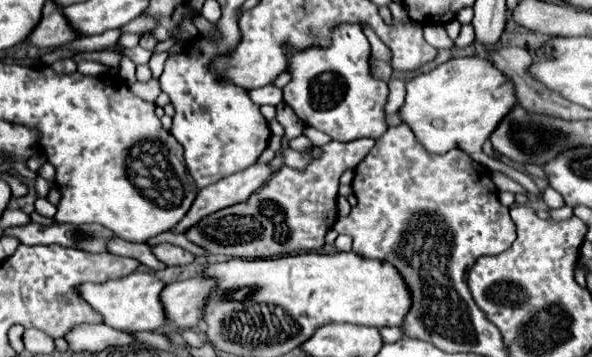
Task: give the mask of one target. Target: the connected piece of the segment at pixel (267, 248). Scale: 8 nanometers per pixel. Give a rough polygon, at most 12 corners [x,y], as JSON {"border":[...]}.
{"border":[[329,142],[185,236],[209,254],[319,250],[339,176],[373,142]]}

